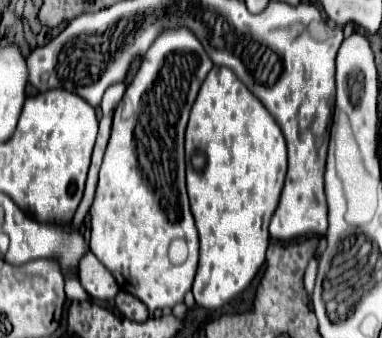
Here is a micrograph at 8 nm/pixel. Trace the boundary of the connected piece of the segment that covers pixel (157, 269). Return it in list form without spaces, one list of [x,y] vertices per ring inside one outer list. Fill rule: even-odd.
[[[167,29],[145,53],[141,67],[127,87],[121,103],[115,109],[113,131],[105,151],[105,159],[99,173],[97,195],[91,205],[91,251],[95,257],[113,273],[119,287],[139,297],[149,311],[163,307],[175,307],[183,301],[185,293],[191,291],[193,277],[197,271],[197,229],[189,209],[185,189],[185,127],[191,105],[199,93],[203,79],[213,67],[199,39],[187,29]],[[173,239],[185,239],[189,245],[189,257],[181,265],[169,261],[167,249]]]

